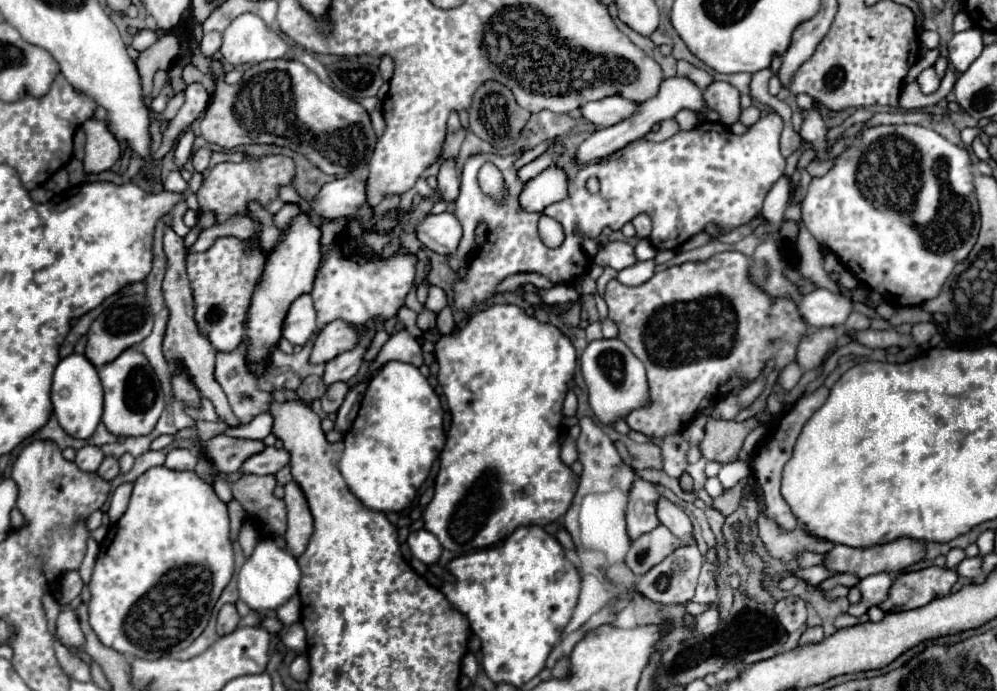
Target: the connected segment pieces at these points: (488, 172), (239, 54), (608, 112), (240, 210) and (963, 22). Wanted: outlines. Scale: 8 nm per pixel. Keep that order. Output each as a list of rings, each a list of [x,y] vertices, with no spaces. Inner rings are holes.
[[[485,162],[485,164],[481,166],[481,170],[479,170],[479,186],[481,186],[481,190],[483,190],[487,196],[491,196],[491,198],[497,200],[497,202],[503,202],[505,196],[507,196],[507,184],[505,184],[505,180],[503,180],[503,174],[501,174],[501,170],[499,170],[495,164],[491,164],[491,162]]]
[[[241,14],[223,32],[223,60],[239,64],[259,64],[263,60],[277,60],[287,54],[285,40],[271,30],[257,14]]]
[[[609,96],[597,102],[587,102],[587,106],[581,106],[581,114],[599,128],[613,126],[629,118],[631,114],[635,114],[635,110],[637,110],[637,104],[621,96]]]
[[[265,156],[261,160],[247,158],[239,164],[229,164],[229,162],[217,164],[209,172],[209,176],[203,180],[203,184],[197,192],[197,198],[205,210],[211,210],[215,214],[217,224],[221,224],[235,214],[249,214],[245,210],[245,204],[249,200],[259,200],[263,206],[267,206],[267,202],[277,198],[279,186],[285,186],[291,182],[293,174],[295,174],[295,164],[287,156]]]
[[[964,11],[958,12],[953,22],[954,32],[962,32],[973,26],[971,18]]]

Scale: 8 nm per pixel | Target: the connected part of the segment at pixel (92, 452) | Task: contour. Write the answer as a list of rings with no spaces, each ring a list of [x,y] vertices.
[[[85,446],[81,450],[77,450],[75,456],[75,464],[79,466],[79,470],[83,472],[95,472],[99,468],[99,464],[103,462],[103,452],[97,446]]]

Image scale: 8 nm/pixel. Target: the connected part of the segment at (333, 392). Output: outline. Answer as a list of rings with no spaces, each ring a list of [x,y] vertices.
[[[335,382],[335,384],[331,384],[331,386],[327,388],[327,392],[325,392],[325,396],[321,398],[323,410],[325,410],[327,414],[337,412],[337,410],[339,410],[339,406],[343,404],[343,400],[345,400],[347,392],[349,392],[349,386],[347,386],[345,382]]]

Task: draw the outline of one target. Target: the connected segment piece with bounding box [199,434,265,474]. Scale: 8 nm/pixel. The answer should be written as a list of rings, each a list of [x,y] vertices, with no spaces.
[[[223,434],[207,442],[201,442],[199,448],[207,450],[207,458],[215,462],[219,472],[231,474],[231,472],[239,472],[241,464],[247,458],[263,452],[265,444],[263,440],[243,440],[243,438],[231,438]]]

